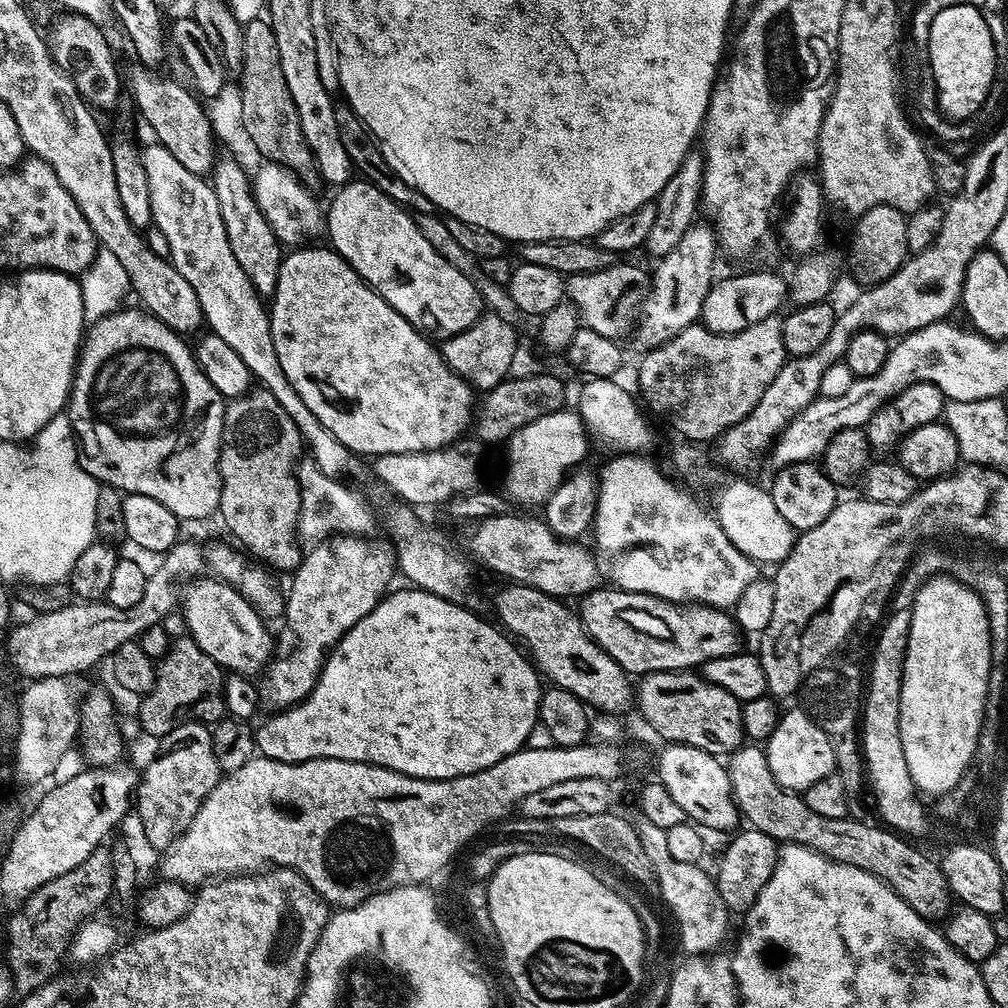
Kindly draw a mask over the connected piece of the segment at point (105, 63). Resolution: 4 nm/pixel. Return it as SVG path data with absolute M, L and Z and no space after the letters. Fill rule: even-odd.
M76 12L60 14L52 33L47 33L48 53L62 71L67 72L76 84L78 94L95 109L112 108L120 98L122 72L116 69L116 60L112 57L112 48L104 37L105 29L96 25L90 18Z

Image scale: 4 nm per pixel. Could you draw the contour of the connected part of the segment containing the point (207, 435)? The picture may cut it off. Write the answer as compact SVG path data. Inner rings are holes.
M121 307L109 316L103 316L87 329L80 345L80 354L76 362L76 373L72 376L72 393L68 396L66 415L72 423L72 434L76 437L78 459L81 466L100 484L114 486L122 493L146 494L146 498L154 498L170 510L181 522L188 520L204 520L220 507L220 435L224 425L224 409L226 397L218 394L214 386L210 386L210 378L202 374L196 361L196 353L187 344L181 333L167 328L162 321L151 312L139 307Z

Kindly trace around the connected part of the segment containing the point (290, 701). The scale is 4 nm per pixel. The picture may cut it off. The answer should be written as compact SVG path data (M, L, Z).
M337 536L327 542L317 543L309 547L312 548L309 552L307 549L295 572L291 573L292 585L287 585L284 602L284 625L280 628L280 636L278 632L275 637L274 655L262 673L264 681L258 684L263 703L265 700L272 710L291 708L309 696L336 643L355 624L362 622L362 618L366 618L366 614L370 614L370 610L374 610L374 606L378 606L378 602L389 591L388 583L392 575L395 577L398 572L393 545L384 538L371 540L362 536Z

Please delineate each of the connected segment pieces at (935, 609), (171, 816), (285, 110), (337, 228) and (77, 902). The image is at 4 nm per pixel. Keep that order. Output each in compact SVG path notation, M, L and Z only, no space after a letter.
M947 574L931 576L913 595L910 634L906 642L900 683L900 741L906 770L916 791L930 798L947 797L969 769L972 755L980 748L984 708L990 699L988 679L992 673L990 622L982 598L972 588Z
M185 722L179 724L170 734L162 738L168 749L156 756L144 772L139 773L134 797L134 812L140 815L144 836L152 848L167 850L179 838L186 826L198 814L204 799L214 790L221 778L221 770L214 758L212 730L204 722Z
M259 18L243 25L242 66L238 76L238 87L242 96L242 115L246 122L247 133L257 147L257 153L265 161L281 164L289 168L309 186L321 183L316 171L316 159L302 134L302 122L298 122L298 110L290 90L286 86L286 77L282 74L282 62L278 62L278 46L274 42L274 30L267 19Z
M353 178L349 180L347 184L339 185L339 187L335 189L335 192L336 197L333 198L332 205L330 205L329 208L327 205L326 208L326 236L328 232L329 238L332 239L332 241L330 241L332 251L337 252L390 307L394 310L398 310L398 314L402 314L402 318L406 318L413 326L419 328L421 332L432 338L437 338L436 336L440 336L439 338L453 336L462 330L466 330L474 321L480 319L482 315L482 301L478 290L475 288L475 282L468 278L462 270L455 269L450 262L442 258L441 254L438 254L438 251L434 250L434 247L430 246L429 242L426 242L425 235L423 235L422 232L418 230L418 226L415 225L413 213L409 212L407 208L396 204L389 196L382 194L382 190L378 190L373 184L369 184L368 181L363 178Z
M101 846L69 873L39 887L13 911L6 928L9 944L6 963L11 970L13 991L19 997L28 996L59 975L58 970L67 959L74 933L87 919L99 913L97 911L108 898L113 897L113 889L111 849Z

